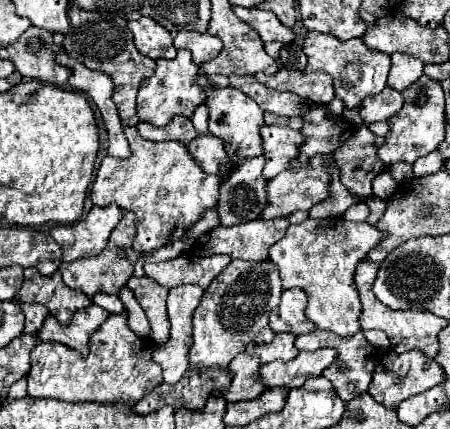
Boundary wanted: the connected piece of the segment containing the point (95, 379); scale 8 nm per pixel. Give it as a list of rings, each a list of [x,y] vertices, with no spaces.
[[[128,312],[110,316],[98,332],[92,334],[88,358],[58,342],[38,342],[30,352],[28,396],[56,398],[66,402],[122,402],[134,406],[146,392],[162,382],[162,368],[152,360],[152,344],[134,334],[128,326]]]

